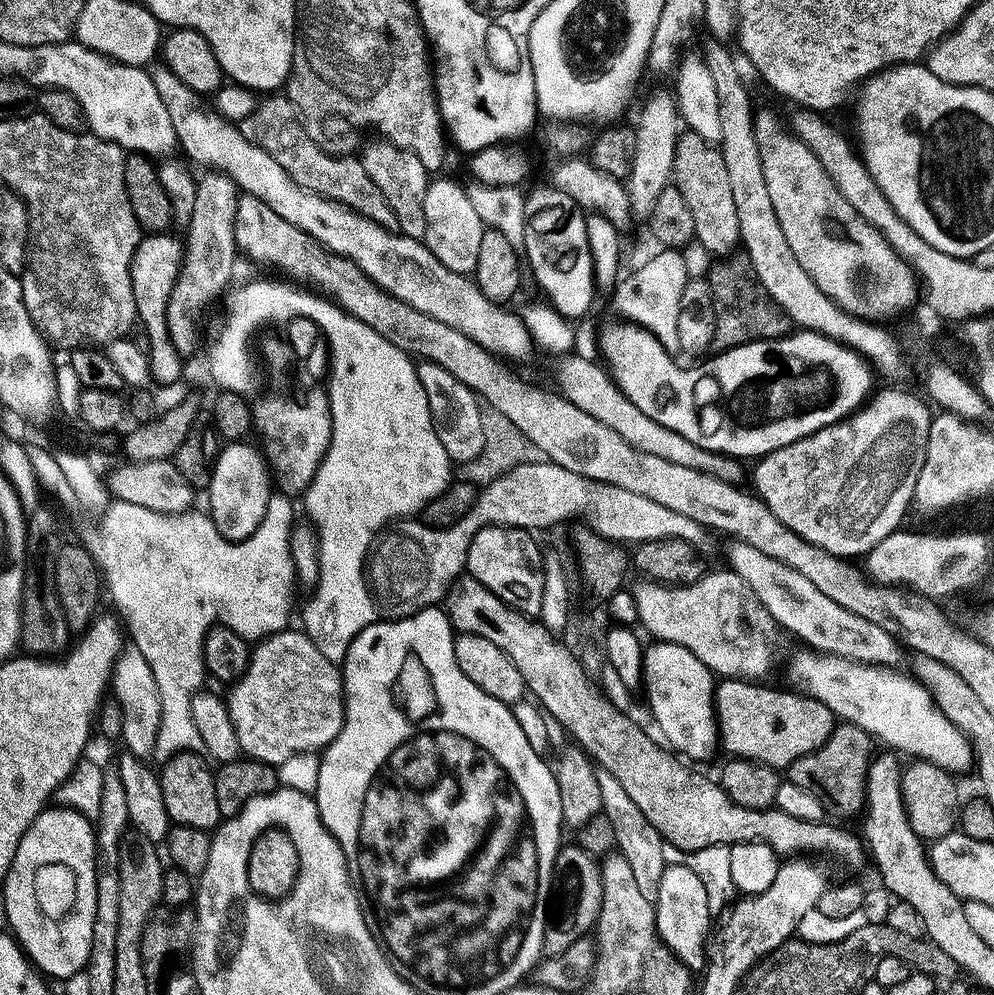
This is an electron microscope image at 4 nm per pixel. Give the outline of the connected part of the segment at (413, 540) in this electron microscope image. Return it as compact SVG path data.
M551 462L520 464L485 487L476 497L474 510L454 527L429 528L420 522L400 522L377 536L366 561L366 579L379 615L405 620L427 608L443 605L456 581L465 575L470 546L483 528L552 528L571 516L585 516L587 527L621 545L684 540L697 550L704 550L710 536L703 525L674 514L674 510L666 510L666 506L658 506L658 502L650 502L650 498L630 494L630 490L586 480Z

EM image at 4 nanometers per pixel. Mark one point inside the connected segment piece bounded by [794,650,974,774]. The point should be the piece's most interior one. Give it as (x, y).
(900, 712)

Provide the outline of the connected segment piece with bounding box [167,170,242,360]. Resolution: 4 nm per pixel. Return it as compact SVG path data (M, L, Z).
M210 170L202 175L197 179L194 216L186 229L188 238L184 240L184 263L180 267L178 282L175 283L167 310L171 341L174 342L179 356L185 360L191 360L198 350L198 322L202 310L216 298L221 299L234 282L232 280L236 270L236 256L238 257L239 253L236 217L242 194L237 184L222 172Z

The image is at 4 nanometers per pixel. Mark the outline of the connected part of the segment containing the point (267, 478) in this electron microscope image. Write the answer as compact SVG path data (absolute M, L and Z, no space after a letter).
M232 442L228 448L219 453L216 458L216 467L212 470L212 483L206 489L208 495L208 508L212 520L216 523L216 529L226 539L239 542L248 540L262 526L262 522L268 513L268 507L274 495L274 480L270 475L270 465L259 447L251 448L248 442Z

